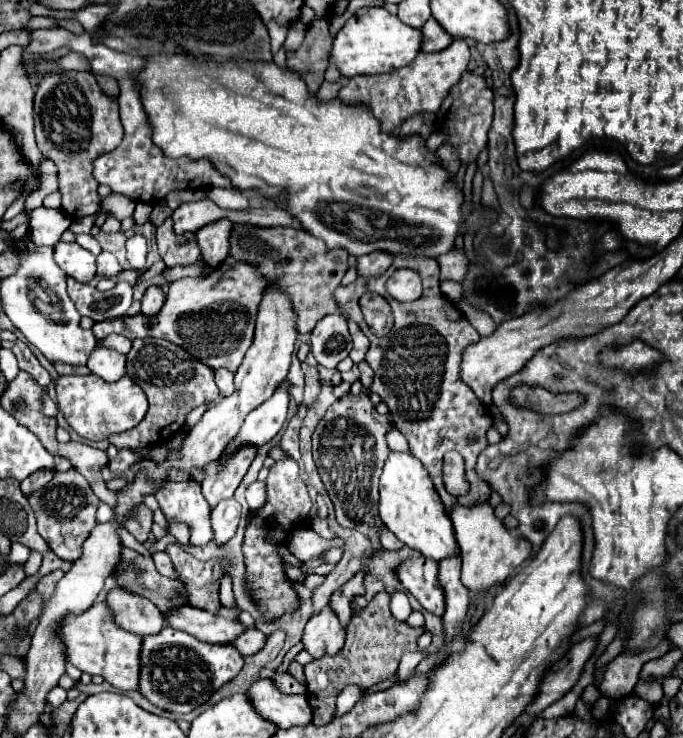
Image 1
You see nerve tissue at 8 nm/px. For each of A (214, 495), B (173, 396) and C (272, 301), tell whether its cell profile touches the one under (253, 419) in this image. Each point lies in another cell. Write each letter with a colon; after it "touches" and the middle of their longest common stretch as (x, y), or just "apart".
A: touches (244, 446)
B: apart
C: touches (252, 410)

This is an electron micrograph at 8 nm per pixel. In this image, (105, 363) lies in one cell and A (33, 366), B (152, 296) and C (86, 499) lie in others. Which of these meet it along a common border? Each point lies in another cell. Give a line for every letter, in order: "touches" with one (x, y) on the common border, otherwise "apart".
A: apart
B: apart
C: apart

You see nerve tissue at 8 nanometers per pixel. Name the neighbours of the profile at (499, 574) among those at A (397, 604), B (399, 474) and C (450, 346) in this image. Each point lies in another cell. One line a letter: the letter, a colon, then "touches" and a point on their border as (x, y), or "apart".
A: apart
B: touches (454, 533)
C: touches (466, 506)

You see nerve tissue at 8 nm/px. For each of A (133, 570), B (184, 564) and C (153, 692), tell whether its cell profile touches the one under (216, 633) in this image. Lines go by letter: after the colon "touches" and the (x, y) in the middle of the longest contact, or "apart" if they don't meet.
A: touches (175, 607)
B: touches (202, 608)
C: touches (195, 636)

